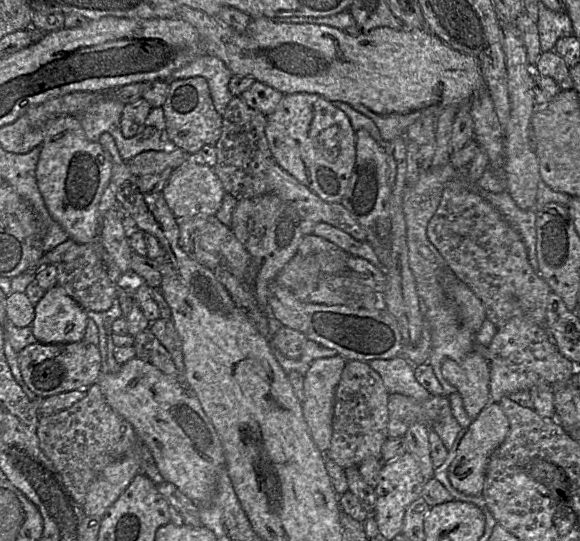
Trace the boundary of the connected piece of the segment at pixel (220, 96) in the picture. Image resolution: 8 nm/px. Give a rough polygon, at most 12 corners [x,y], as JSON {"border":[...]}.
{"border":[[202,55],[175,71],[167,82],[194,77],[208,84],[215,110],[223,116],[234,97],[233,75],[214,56]]}

